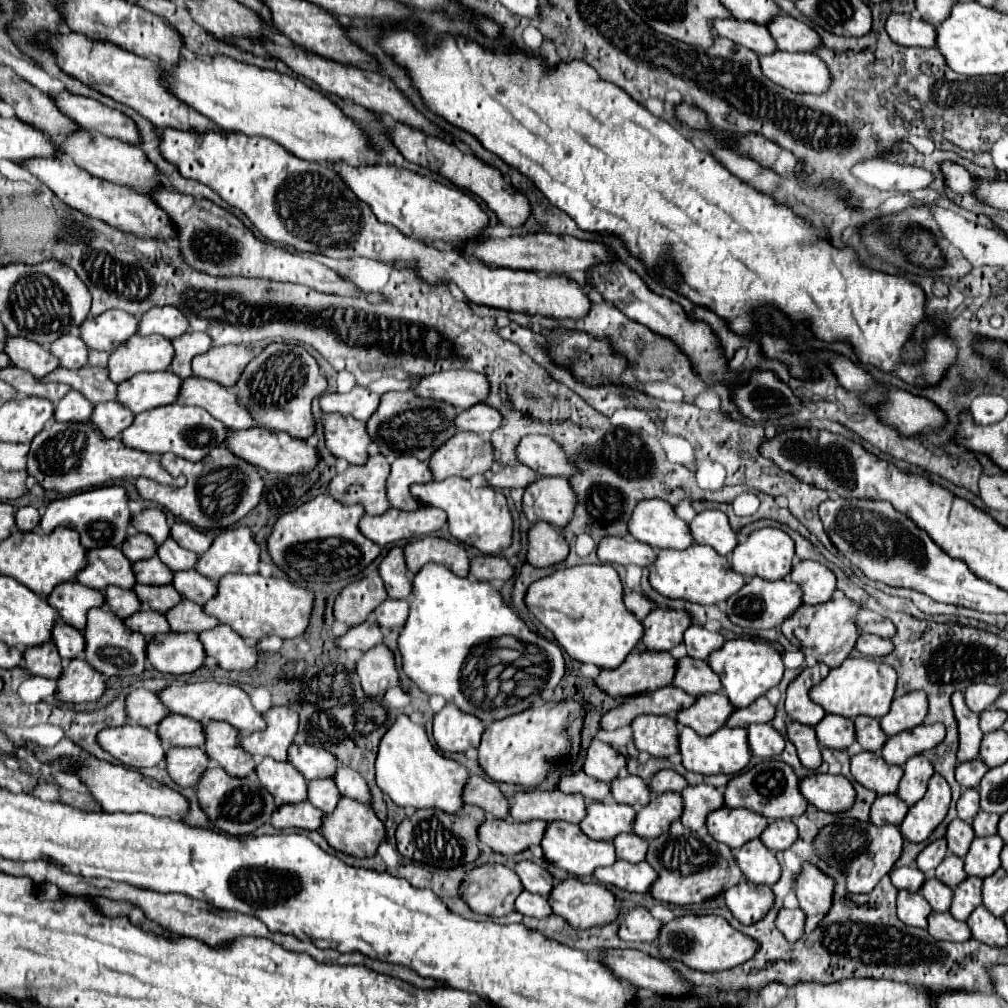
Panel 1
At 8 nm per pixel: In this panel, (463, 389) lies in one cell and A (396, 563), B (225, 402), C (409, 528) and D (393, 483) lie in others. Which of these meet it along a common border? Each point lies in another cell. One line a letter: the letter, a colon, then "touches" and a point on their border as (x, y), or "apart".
A: apart
B: apart
C: apart
D: apart

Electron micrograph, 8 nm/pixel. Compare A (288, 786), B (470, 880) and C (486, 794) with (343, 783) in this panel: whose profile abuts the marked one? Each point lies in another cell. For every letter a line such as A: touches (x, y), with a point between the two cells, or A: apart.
A: apart
B: apart
C: apart

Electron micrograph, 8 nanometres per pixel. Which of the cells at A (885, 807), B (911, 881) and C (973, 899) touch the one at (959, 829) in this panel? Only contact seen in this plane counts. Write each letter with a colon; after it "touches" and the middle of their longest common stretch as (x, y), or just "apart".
A: apart
B: apart
C: apart

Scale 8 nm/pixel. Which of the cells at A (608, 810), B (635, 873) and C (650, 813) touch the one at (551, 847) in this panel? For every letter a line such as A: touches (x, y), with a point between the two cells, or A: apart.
A: touches (590, 837)
B: touches (603, 866)
C: apart

